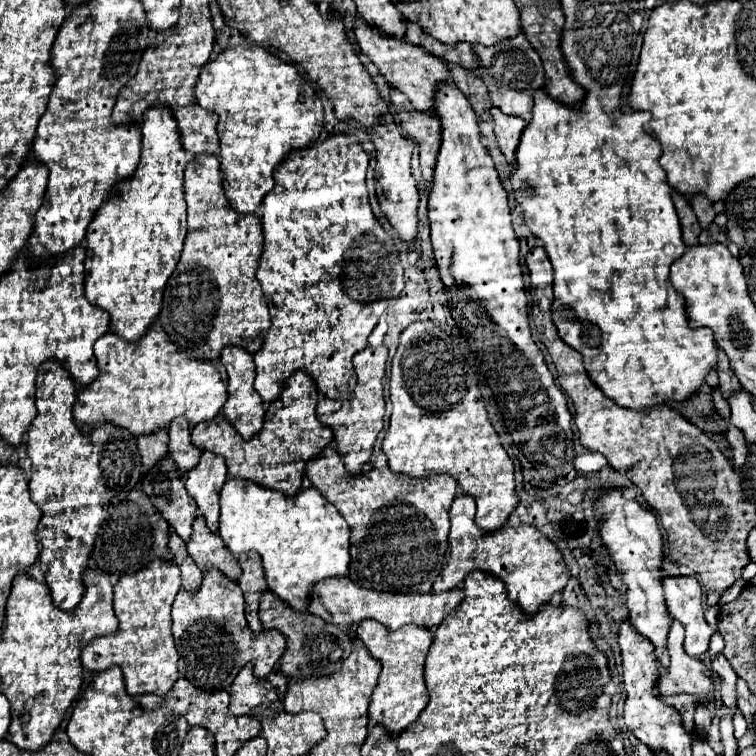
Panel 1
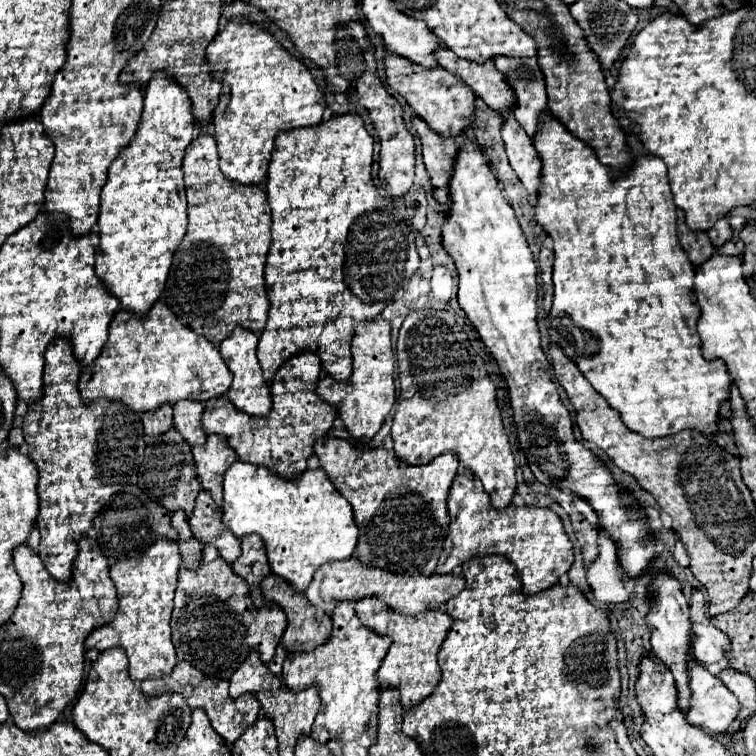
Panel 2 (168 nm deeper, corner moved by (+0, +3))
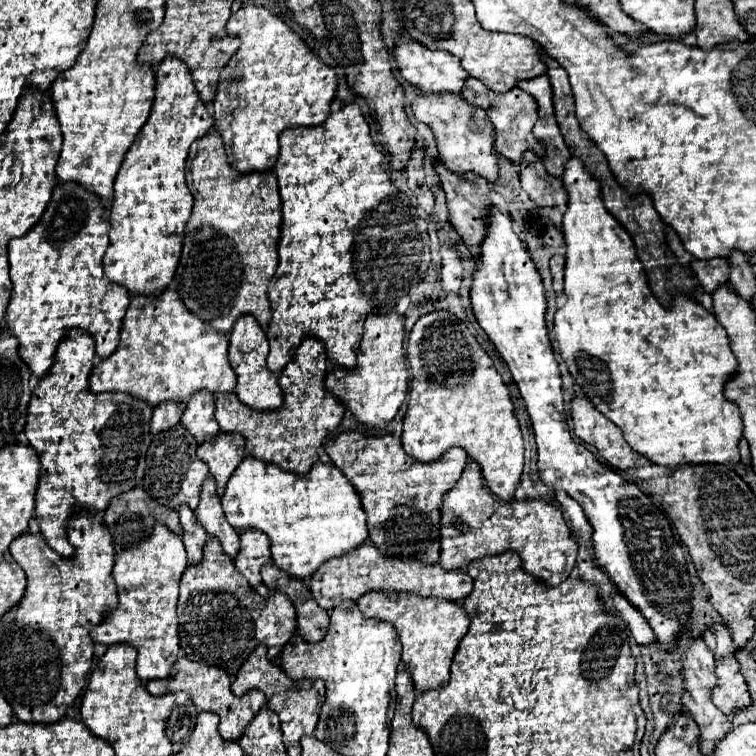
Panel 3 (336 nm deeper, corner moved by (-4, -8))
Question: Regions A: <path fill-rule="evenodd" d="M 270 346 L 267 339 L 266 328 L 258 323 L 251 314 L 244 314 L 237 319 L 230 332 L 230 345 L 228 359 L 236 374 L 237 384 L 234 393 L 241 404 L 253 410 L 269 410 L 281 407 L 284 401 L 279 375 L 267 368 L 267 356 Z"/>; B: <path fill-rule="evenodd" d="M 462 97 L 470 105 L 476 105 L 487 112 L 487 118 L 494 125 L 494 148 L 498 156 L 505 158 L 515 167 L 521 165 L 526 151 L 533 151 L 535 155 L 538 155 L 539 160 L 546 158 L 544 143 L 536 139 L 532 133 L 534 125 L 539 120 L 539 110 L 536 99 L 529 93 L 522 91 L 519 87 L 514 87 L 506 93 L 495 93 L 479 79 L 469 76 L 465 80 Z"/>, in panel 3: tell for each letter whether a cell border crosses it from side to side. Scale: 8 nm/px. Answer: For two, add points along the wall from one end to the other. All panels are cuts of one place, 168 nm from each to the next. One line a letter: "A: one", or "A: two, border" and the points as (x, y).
A: one
B: one

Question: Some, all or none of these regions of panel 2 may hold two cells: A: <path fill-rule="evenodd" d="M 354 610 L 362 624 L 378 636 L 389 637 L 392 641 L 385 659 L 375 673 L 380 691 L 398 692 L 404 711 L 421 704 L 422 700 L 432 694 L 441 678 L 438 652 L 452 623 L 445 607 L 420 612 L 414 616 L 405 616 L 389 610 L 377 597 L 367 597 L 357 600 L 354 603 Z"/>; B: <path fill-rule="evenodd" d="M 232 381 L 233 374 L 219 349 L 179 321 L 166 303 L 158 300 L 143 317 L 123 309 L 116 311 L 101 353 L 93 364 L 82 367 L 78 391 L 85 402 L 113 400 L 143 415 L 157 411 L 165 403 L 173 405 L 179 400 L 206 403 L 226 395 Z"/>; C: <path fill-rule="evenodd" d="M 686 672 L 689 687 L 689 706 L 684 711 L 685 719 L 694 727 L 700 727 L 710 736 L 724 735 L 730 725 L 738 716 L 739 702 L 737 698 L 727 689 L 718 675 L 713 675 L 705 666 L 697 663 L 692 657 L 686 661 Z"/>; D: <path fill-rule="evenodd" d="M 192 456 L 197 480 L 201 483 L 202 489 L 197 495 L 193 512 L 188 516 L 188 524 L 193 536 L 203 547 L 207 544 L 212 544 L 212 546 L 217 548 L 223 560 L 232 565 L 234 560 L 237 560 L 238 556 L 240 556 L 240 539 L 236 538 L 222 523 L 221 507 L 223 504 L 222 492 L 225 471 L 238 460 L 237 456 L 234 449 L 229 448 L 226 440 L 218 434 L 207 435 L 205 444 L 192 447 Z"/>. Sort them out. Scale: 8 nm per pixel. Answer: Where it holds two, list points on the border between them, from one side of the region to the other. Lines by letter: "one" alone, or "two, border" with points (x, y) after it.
A: one
B: one
C: one
D: two, border (201, 489), (204, 489), (220, 508)

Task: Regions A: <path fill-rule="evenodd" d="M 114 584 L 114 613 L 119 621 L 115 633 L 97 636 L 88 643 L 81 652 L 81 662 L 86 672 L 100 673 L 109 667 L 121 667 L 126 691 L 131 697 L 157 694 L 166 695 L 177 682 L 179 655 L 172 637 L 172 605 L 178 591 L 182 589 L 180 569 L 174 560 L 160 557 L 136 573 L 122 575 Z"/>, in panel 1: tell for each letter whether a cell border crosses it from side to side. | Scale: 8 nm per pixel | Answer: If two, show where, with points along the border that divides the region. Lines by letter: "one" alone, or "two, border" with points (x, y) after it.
A: one

